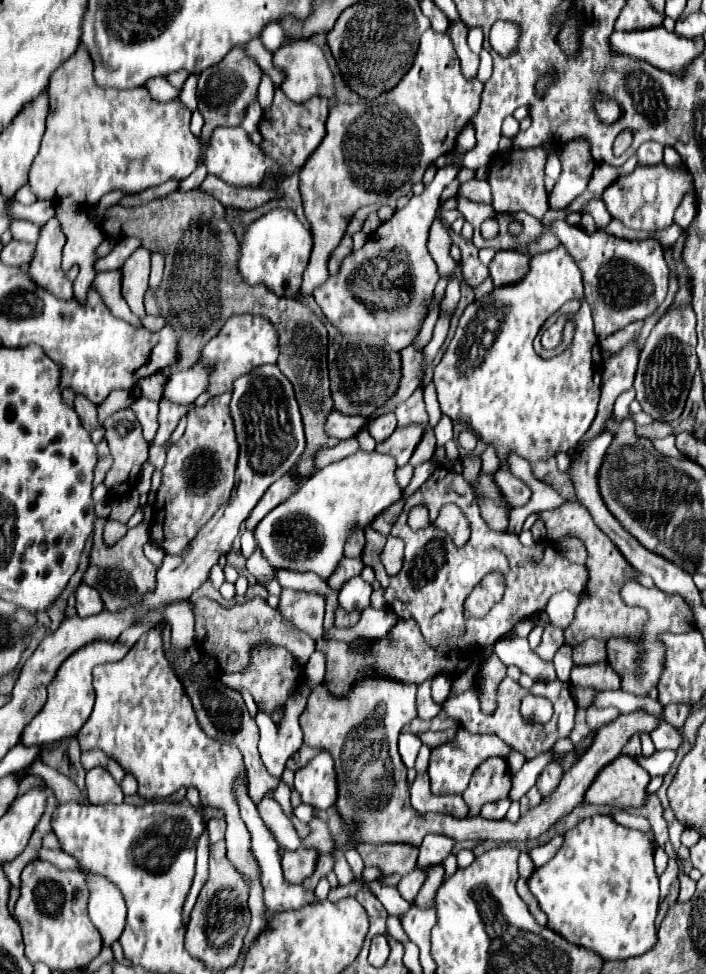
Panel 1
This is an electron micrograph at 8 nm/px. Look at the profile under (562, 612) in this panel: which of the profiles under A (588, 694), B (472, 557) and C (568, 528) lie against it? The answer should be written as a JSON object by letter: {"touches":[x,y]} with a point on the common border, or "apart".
{"A":"apart","B":{"touches":[558,592]},"C":{"touches":[574,612]}}

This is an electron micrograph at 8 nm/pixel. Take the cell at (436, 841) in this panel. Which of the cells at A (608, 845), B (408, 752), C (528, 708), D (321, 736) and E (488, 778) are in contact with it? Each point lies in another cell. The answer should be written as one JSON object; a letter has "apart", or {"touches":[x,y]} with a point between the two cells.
{"A":"apart","B":"apart","C":"apart","D":{"touches":[437,834]},"E":"apart"}

